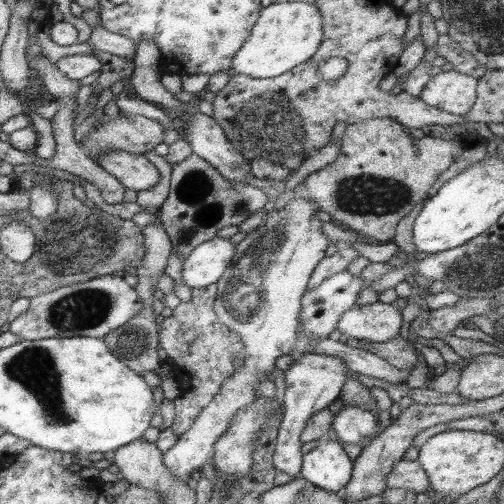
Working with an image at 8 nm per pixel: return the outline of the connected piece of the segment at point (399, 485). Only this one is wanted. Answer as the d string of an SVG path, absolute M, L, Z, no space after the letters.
M401 458L397 464L393 464L391 472L385 476L385 488L387 490L407 490L411 494L427 494L431 490L429 478L421 464L417 460L405 460Z

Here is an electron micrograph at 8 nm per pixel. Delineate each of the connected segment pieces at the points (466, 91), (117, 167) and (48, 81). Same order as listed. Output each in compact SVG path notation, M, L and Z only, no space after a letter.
M441 72L429 78L417 98L461 120L471 112L471 106L475 106L477 90L477 78L461 72Z
M111 152L97 160L97 166L115 176L125 188L135 192L151 190L159 182L157 168L145 158L129 152Z
M27 54L27 62L29 62L29 68L35 70L37 74L43 76L43 86L47 88L47 92L57 100L57 98L63 98L71 92L77 92L81 86L77 80L71 80L71 78L65 78L65 74L57 68L55 62L51 62L49 58L45 56L37 56L37 54Z

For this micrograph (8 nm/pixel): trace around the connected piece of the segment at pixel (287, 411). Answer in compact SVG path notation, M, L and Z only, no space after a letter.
M305 354L301 358L295 358L293 366L285 370L285 394L281 398L283 406L283 418L277 428L277 440L275 440L275 452L273 452L273 466L281 472L287 472L289 476L301 476L301 462L303 456L299 454L299 448L303 446L299 442L303 424L315 414L323 412L327 406L331 406L347 380L347 368L345 364L335 358L335 354Z

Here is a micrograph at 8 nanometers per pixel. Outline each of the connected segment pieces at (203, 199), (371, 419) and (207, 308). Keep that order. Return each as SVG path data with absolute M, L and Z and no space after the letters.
M187 156L187 160L171 166L169 196L159 206L159 220L173 244L173 250L183 256L183 260L199 244L215 238L215 232L227 224L239 226L251 214L263 208L267 194L259 188L247 186L245 182L235 182L221 176L213 166L197 156Z
M357 408L339 410L331 422L331 428L335 430L335 436L341 444L359 448L363 448L365 440L371 440L371 436L377 432L377 426L379 420L371 412Z
M215 284L191 290L191 300L181 302L177 308L173 308L173 314L163 318L159 324L159 348L167 354L167 360L171 360L171 378L179 384L179 396L173 400L175 420L169 428L177 438L191 428L199 412L207 408L207 404L219 392L219 386L233 374L235 368L231 354L237 354L239 358L243 356L241 338L221 324L213 312L215 294Z

